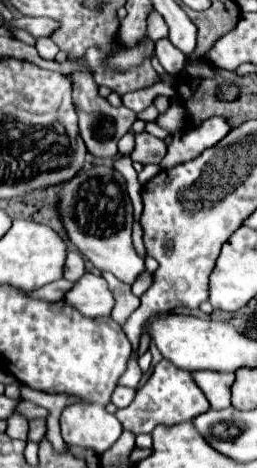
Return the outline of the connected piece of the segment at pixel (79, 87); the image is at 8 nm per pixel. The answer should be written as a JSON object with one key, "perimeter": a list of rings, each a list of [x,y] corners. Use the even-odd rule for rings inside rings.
{"perimeter":[[[79,67],[71,73],[73,81],[73,105],[79,117],[79,131],[87,149],[97,157],[115,157],[117,141],[131,129],[137,119],[137,113],[127,107],[113,107],[107,99],[99,97],[99,87],[93,81],[93,71],[89,67]]]}

